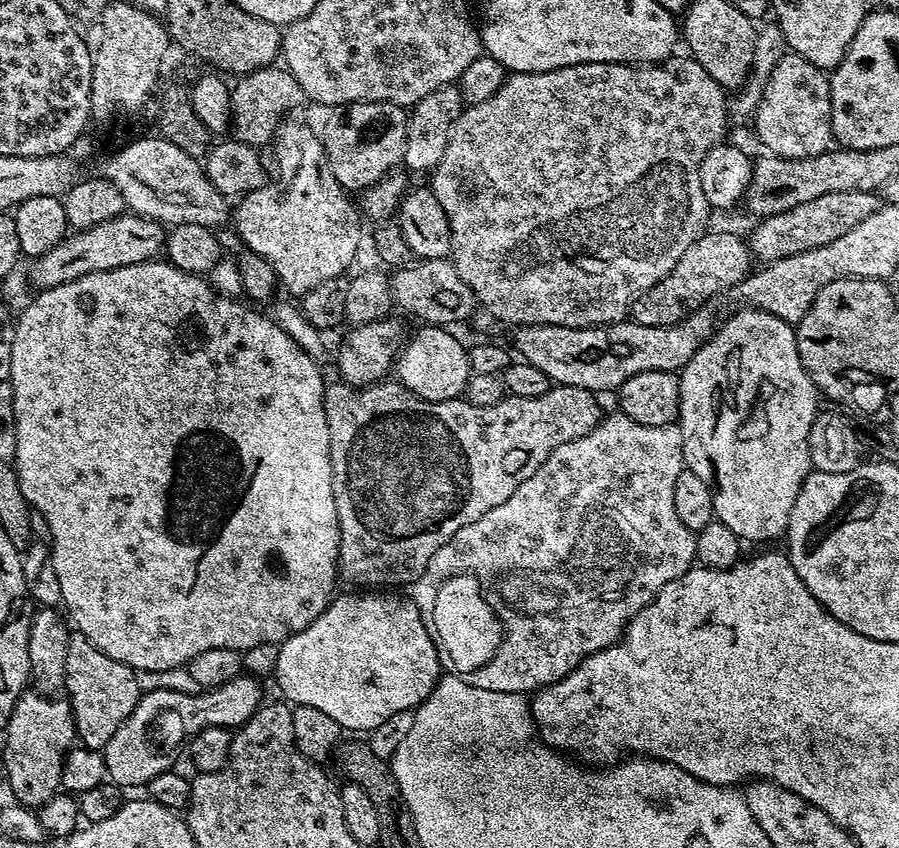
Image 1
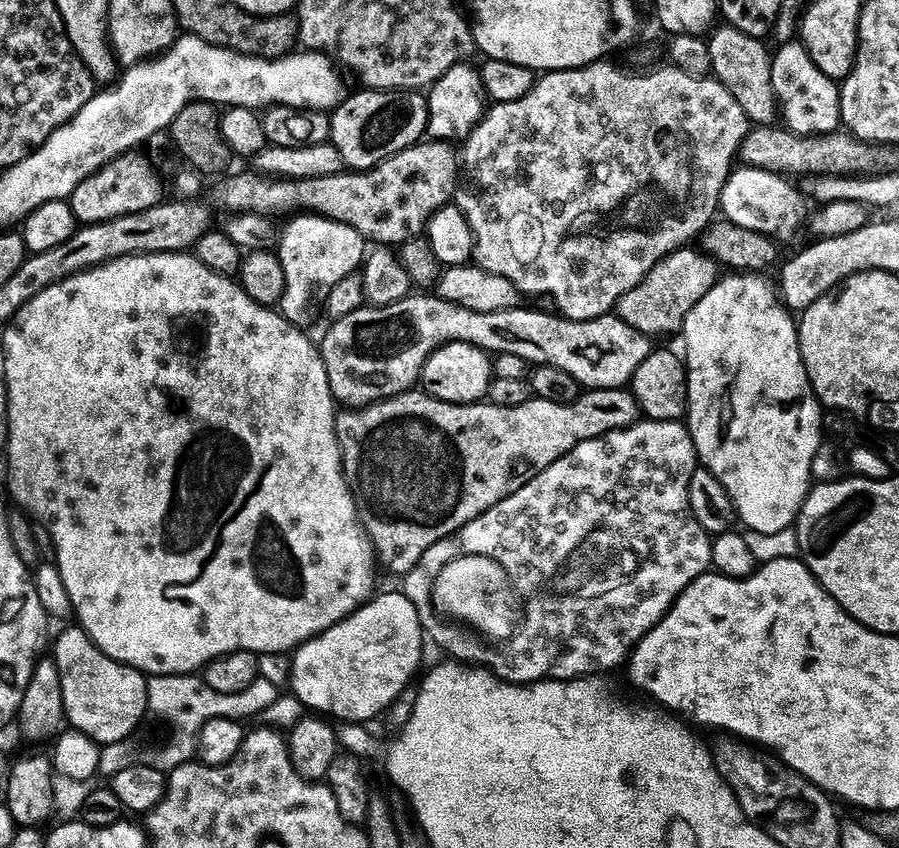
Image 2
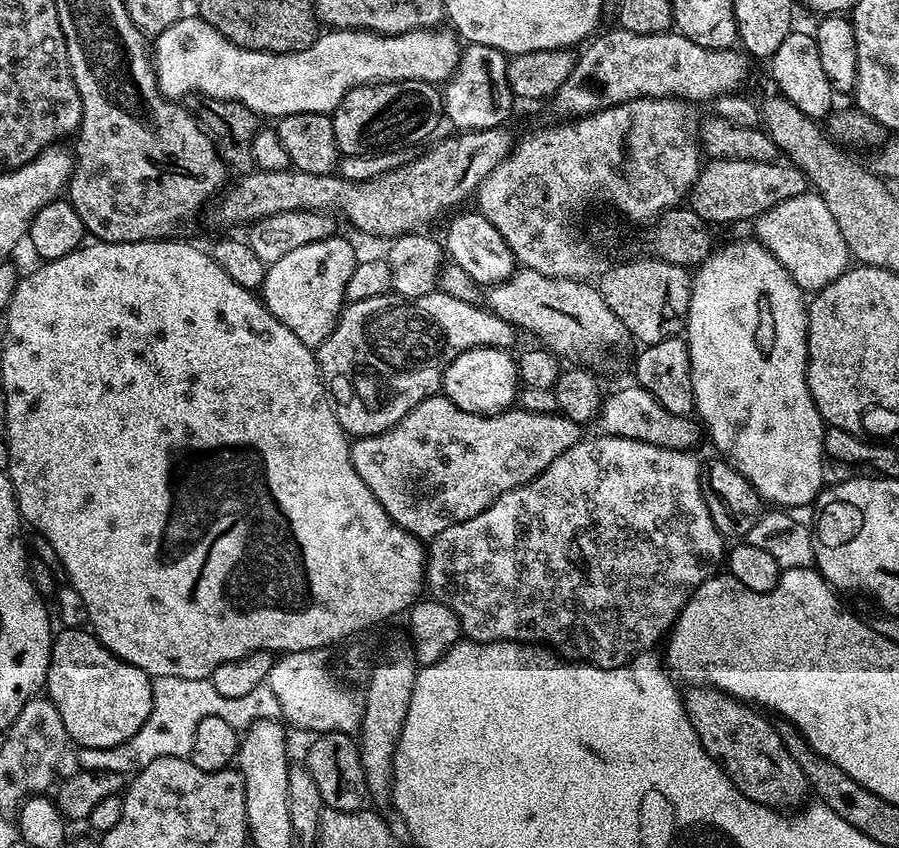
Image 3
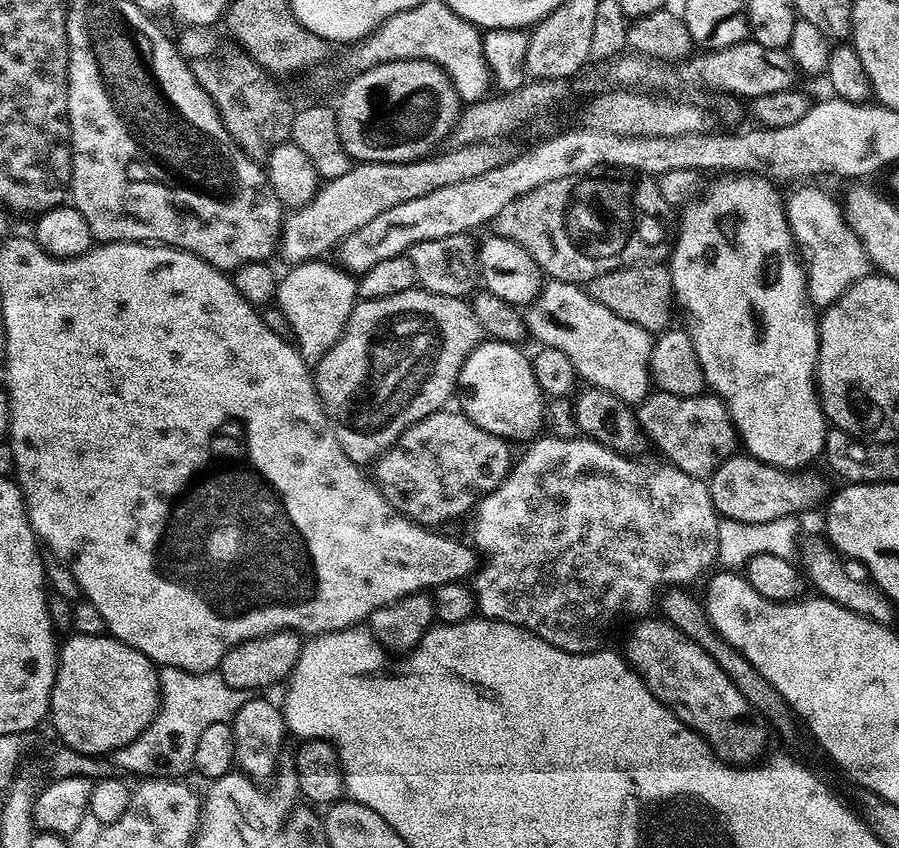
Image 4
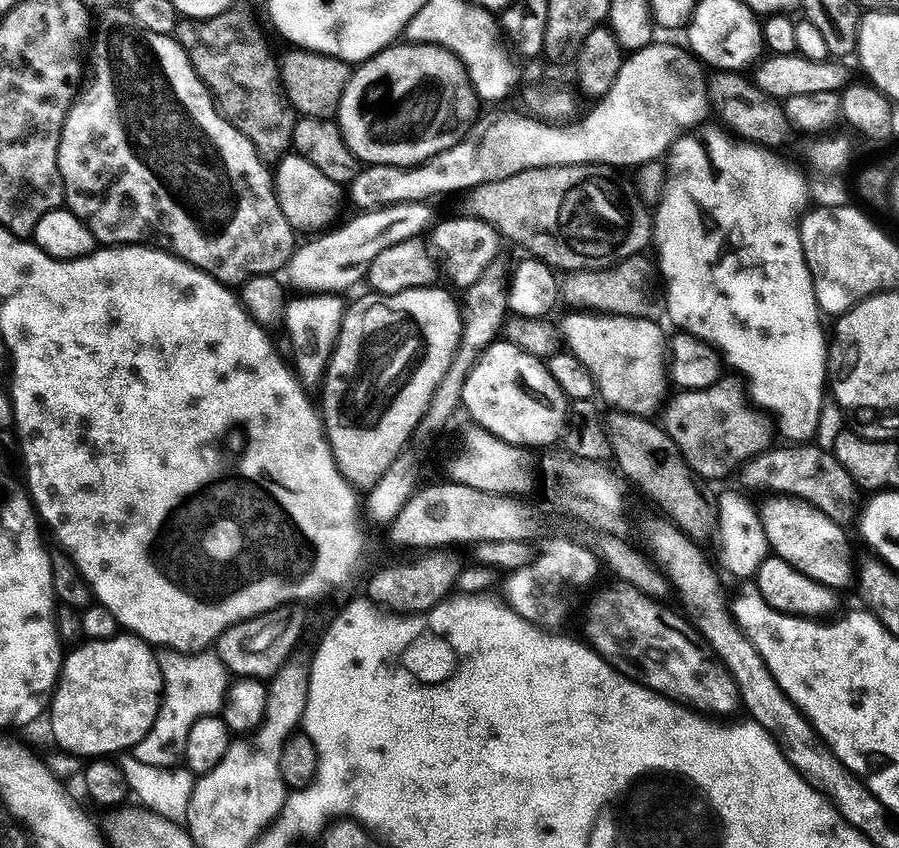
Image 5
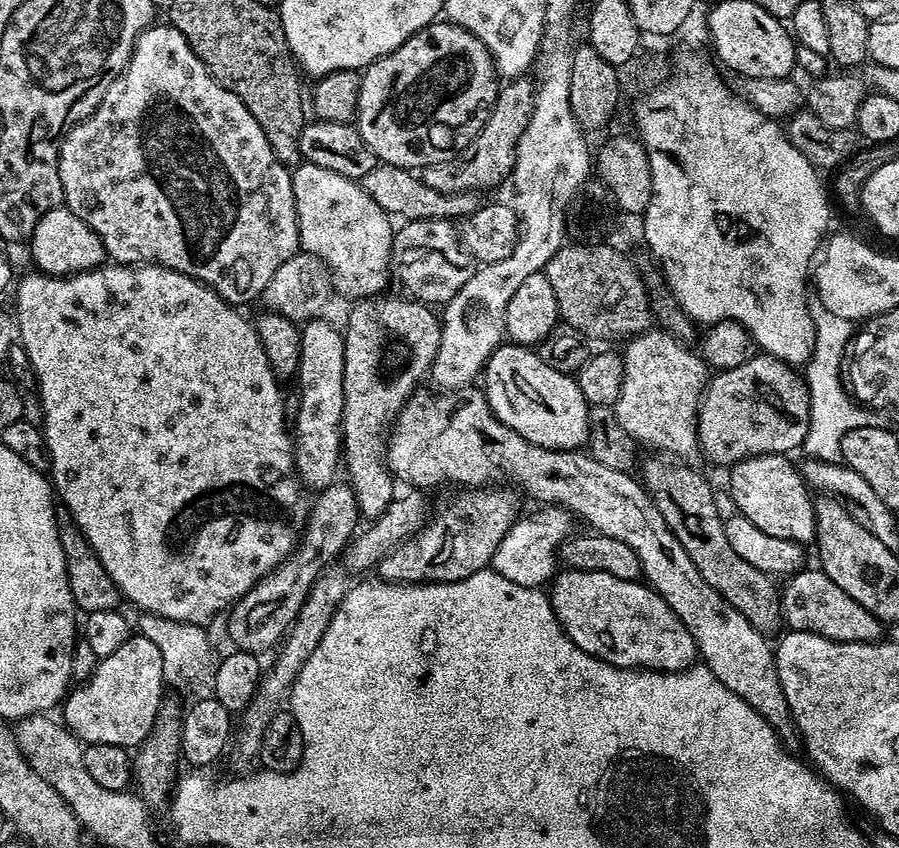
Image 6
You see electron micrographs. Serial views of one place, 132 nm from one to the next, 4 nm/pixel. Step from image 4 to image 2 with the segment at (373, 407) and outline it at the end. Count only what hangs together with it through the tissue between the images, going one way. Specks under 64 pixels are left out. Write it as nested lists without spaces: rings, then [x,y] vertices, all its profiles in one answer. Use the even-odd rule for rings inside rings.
[[[409,294],[398,302],[368,304],[354,310],[354,314],[346,314],[346,318],[338,318],[327,325],[329,328],[325,330],[324,337],[318,340],[318,347],[326,366],[332,399],[337,405],[365,408],[367,404],[377,404],[379,400],[409,391],[419,381],[426,358],[430,358],[434,349],[450,342],[473,344],[489,354],[518,354],[518,358],[527,360],[532,366],[558,366],[558,370],[566,370],[566,374],[573,376],[585,389],[625,387],[631,381],[634,370],[638,370],[638,362],[642,362],[642,358],[646,358],[646,354],[650,354],[654,347],[649,337],[622,322],[622,318],[615,314],[589,320],[567,320],[555,311],[539,312],[527,306],[479,312],[466,310],[466,306],[458,306],[435,294],[416,295],[420,296]]]

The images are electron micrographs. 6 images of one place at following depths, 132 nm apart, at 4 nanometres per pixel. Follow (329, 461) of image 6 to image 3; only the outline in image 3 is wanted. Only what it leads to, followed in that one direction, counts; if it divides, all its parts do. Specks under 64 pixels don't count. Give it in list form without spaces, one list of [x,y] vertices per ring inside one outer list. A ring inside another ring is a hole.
[[[340,234],[327,236],[325,240],[310,242],[306,246],[298,246],[298,250],[290,250],[278,262],[268,265],[268,272],[264,276],[262,299],[264,306],[308,348],[313,350],[319,348],[326,338],[334,330],[334,326],[340,321],[340,314],[346,307],[344,295],[346,294],[346,282],[350,282],[350,274],[354,274],[354,266],[358,259],[356,248],[348,240],[343,240]]]

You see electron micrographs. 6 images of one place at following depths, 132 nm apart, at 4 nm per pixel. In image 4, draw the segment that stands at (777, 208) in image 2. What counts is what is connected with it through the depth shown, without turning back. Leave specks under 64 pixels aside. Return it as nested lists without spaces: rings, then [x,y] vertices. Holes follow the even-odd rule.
[[[800,188],[786,200],[788,225],[796,240],[799,255],[808,277],[808,296],[817,309],[823,310],[834,303],[854,282],[869,275],[870,261],[862,242],[850,230],[844,209],[832,196],[820,188]]]

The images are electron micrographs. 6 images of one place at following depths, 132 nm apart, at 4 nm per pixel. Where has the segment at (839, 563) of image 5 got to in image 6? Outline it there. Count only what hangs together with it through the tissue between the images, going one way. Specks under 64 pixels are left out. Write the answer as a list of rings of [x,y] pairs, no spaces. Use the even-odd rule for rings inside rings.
[[[771,452],[761,456],[747,456],[745,460],[740,460],[731,465],[728,476],[727,487],[736,503],[736,511],[744,516],[758,528],[768,535],[776,538],[793,540],[794,543],[808,546],[816,538],[816,505],[814,503],[813,493],[807,484],[804,483],[804,477],[801,469],[791,464],[787,455]]]

